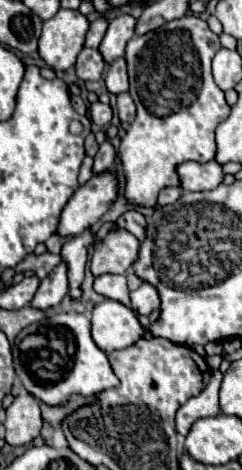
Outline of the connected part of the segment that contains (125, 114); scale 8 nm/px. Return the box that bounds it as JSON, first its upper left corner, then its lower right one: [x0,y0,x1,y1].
[118,93,136,123]

